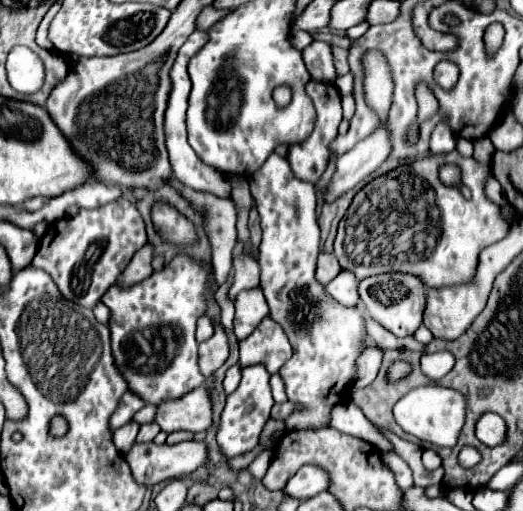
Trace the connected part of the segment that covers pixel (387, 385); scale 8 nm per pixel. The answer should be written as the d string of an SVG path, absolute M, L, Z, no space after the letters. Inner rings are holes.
M401 349L385 351L383 365L381 365L381 371L379 371L377 379L375 379L371 385L367 385L365 389L355 389L355 393L351 395L353 403L355 403L355 405L357 405L357 407L359 407L359 409L361 409L361 411L363 411L375 425L381 425L381 427L385 427L385 429L397 433L397 435L403 437L403 439L409 439L409 435L403 433L401 427L397 427L391 409L393 409L393 405L395 405L407 391L411 391L413 387L419 387L419 385L425 385L425 383L427 383L427 377L419 371L419 357L421 357L421 353L417 353L417 351L401 351ZM393 361L409 361L409 363L411 363L411 373L409 373L409 377L403 377L401 381L391 383L391 381L387 379L387 371L389 371L389 365L391 365Z

